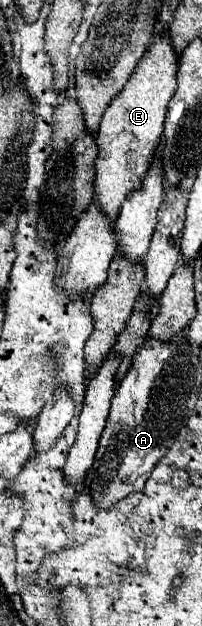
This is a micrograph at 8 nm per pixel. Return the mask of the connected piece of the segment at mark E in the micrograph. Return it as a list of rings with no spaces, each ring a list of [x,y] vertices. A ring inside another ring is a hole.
[[[169,35],[155,39],[137,63],[119,97],[113,99],[113,103],[103,115],[101,127],[95,137],[99,155],[95,159],[93,203],[111,223],[117,219],[125,199],[133,191],[141,189],[147,169],[153,163],[153,155],[157,151],[157,145],[161,143],[167,103],[177,87],[177,67],[179,63],[169,43]]]

